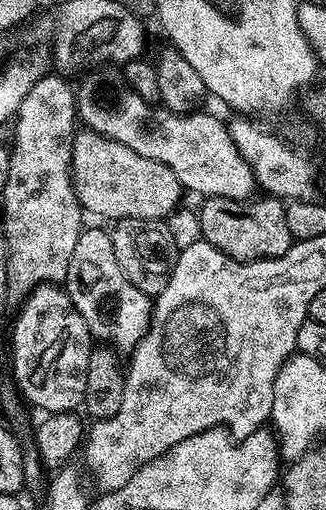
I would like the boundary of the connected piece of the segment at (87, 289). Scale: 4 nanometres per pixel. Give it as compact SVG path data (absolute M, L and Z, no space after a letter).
M84 229L77 248L73 248L73 260L69 260L65 289L77 312L81 312L92 339L116 352L133 351L151 326L152 295L141 292L121 272L113 252L113 240L106 229Z

